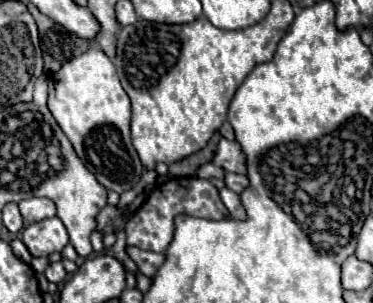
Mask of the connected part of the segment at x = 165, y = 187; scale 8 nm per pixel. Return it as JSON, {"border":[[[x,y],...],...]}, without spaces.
{"border":[[[184,177],[184,179],[170,179],[152,189],[144,205],[132,215],[132,219],[126,225],[126,243],[146,249],[146,251],[156,251],[164,253],[166,247],[172,241],[174,233],[174,217],[186,213],[194,217],[206,217],[206,219],[222,219],[228,215],[228,209],[218,197],[218,189],[208,181],[208,179],[198,179],[198,177]]]}

